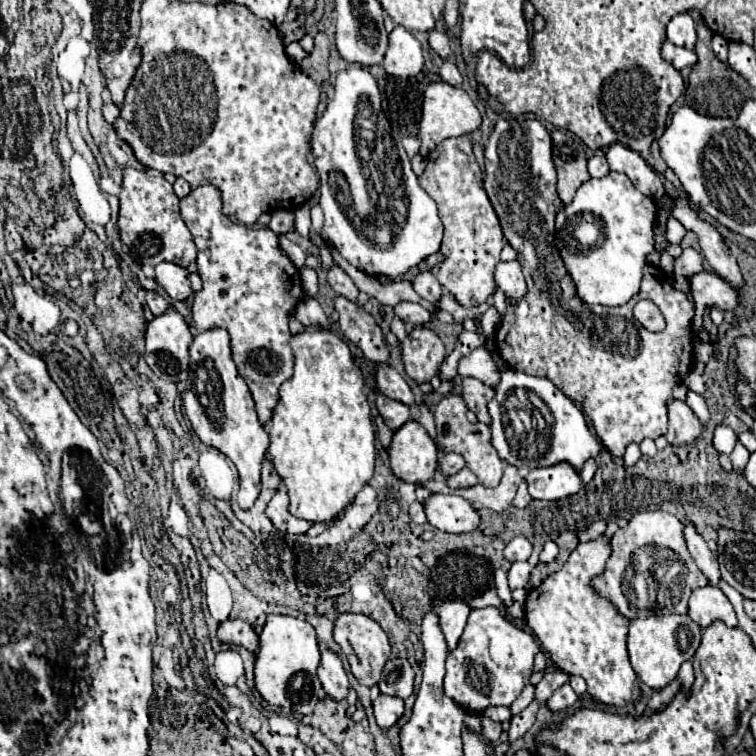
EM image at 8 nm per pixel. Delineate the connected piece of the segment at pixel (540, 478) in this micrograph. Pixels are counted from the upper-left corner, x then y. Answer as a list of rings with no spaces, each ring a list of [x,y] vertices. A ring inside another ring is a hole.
[[[570,464],[532,470],[526,482],[530,496],[536,500],[560,500],[576,494],[582,488],[582,480]]]

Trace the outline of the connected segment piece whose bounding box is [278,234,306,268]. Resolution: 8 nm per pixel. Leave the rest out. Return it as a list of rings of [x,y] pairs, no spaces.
[[[282,234],[278,240],[280,240],[280,246],[288,252],[290,260],[292,260],[298,268],[302,268],[302,266],[304,266],[304,262],[306,262],[306,254],[304,254],[304,250],[302,250],[296,242],[292,242],[288,236],[284,236],[284,234]]]

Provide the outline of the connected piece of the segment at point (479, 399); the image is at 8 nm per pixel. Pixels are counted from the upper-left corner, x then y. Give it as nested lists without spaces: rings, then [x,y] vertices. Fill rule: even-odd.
[[[464,378],[462,380],[462,398],[464,398],[466,406],[478,416],[480,422],[484,422],[484,424],[492,422],[488,408],[486,408],[486,404],[494,398],[492,388],[488,388],[486,384],[482,384],[476,378]]]

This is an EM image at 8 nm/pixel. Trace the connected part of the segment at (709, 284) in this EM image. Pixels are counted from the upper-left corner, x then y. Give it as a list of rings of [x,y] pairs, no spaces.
[[[698,272],[690,278],[690,290],[694,296],[695,316],[692,320],[693,344],[699,344],[696,334],[703,329],[706,308],[718,306],[720,310],[734,310],[738,304],[738,292],[712,272]]]

